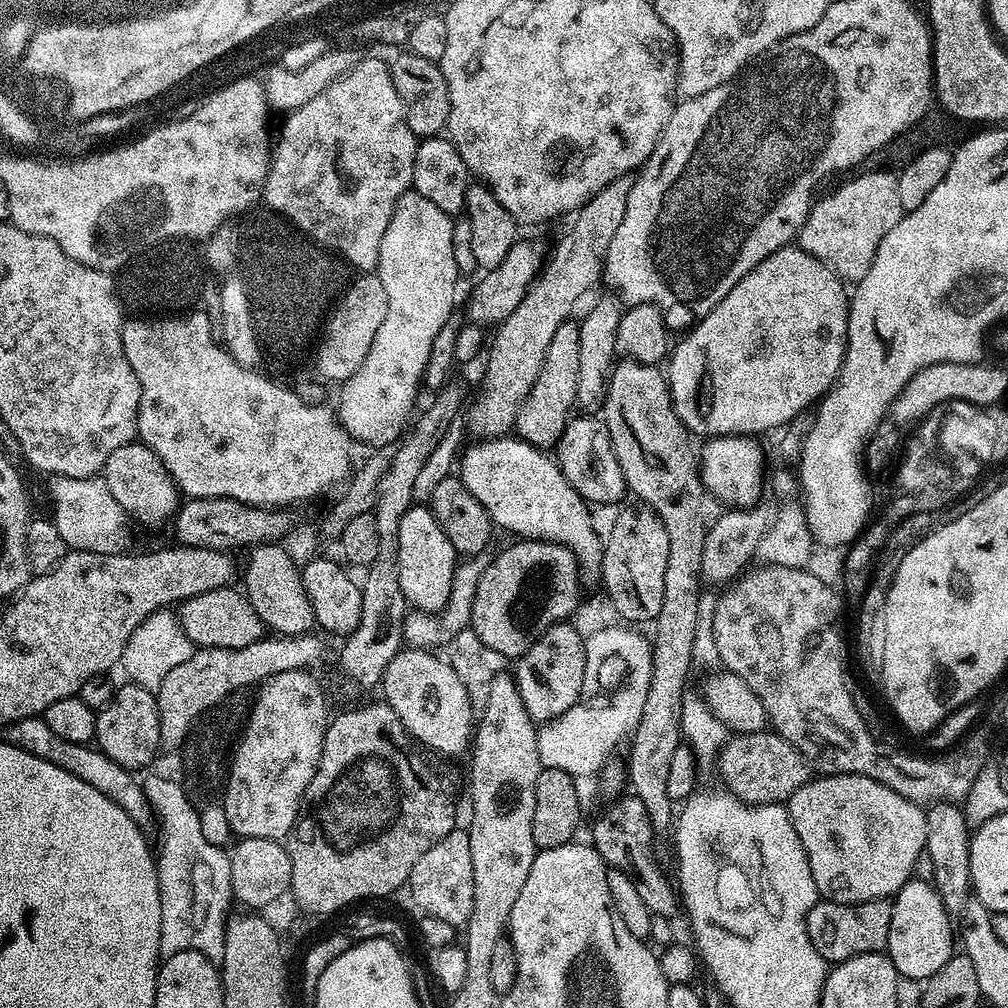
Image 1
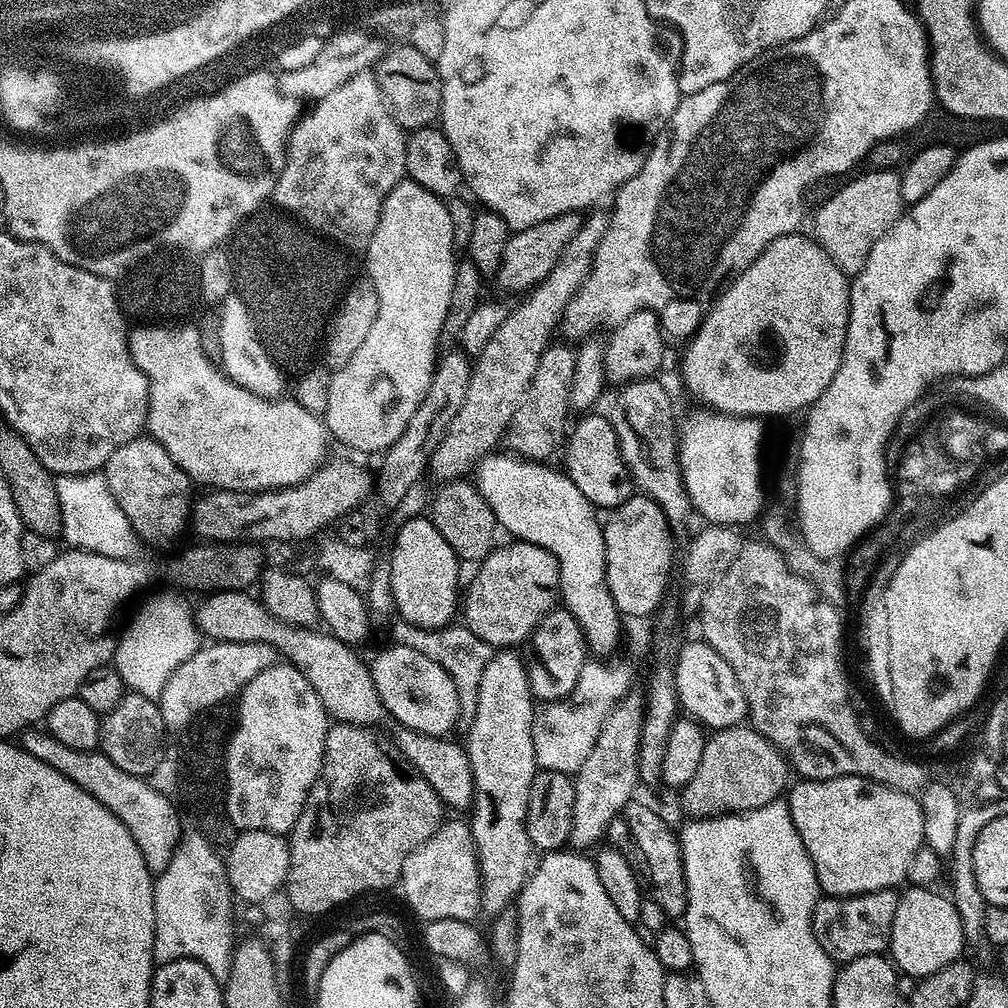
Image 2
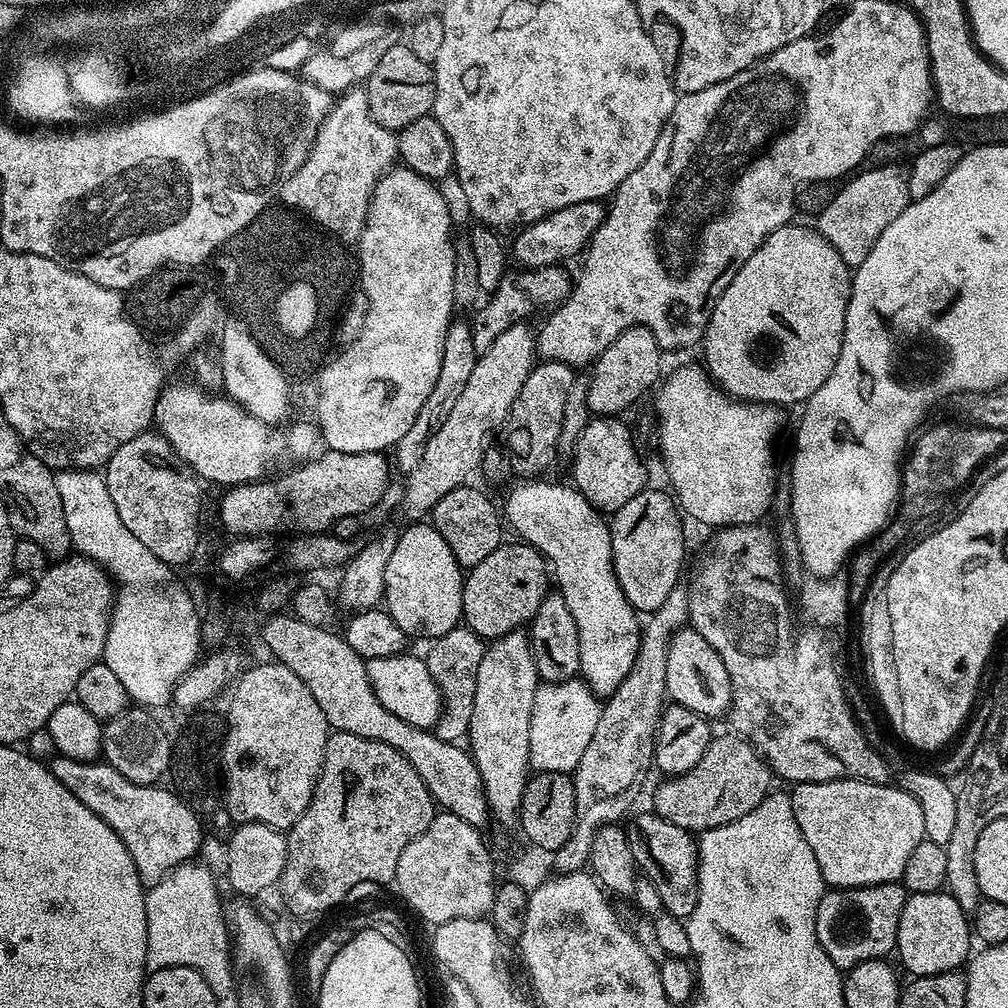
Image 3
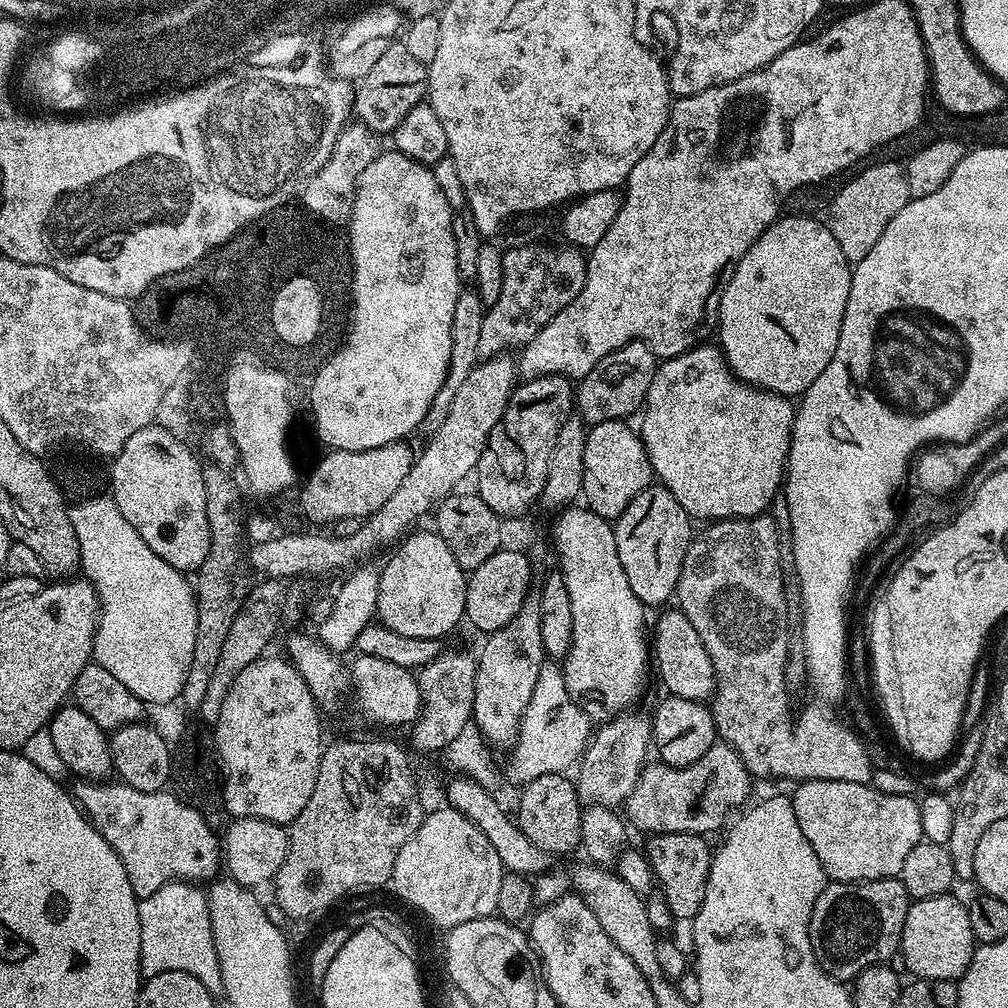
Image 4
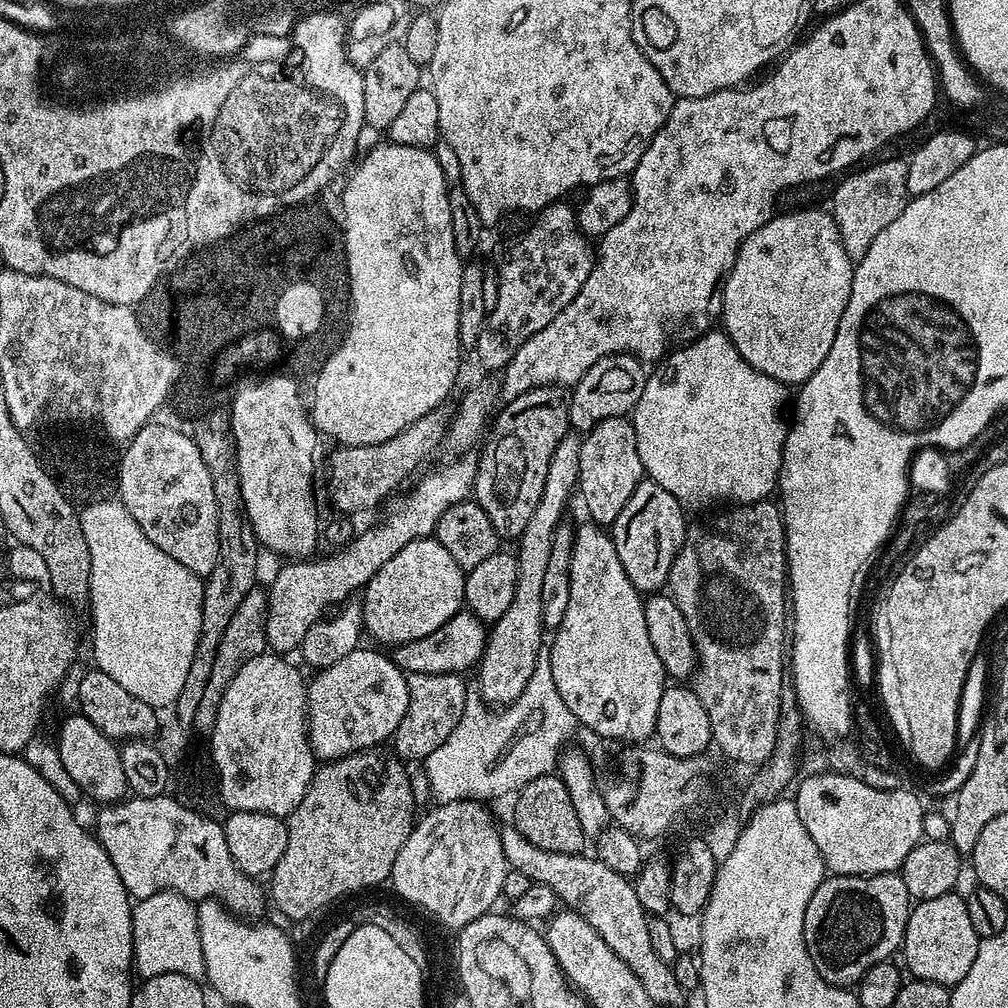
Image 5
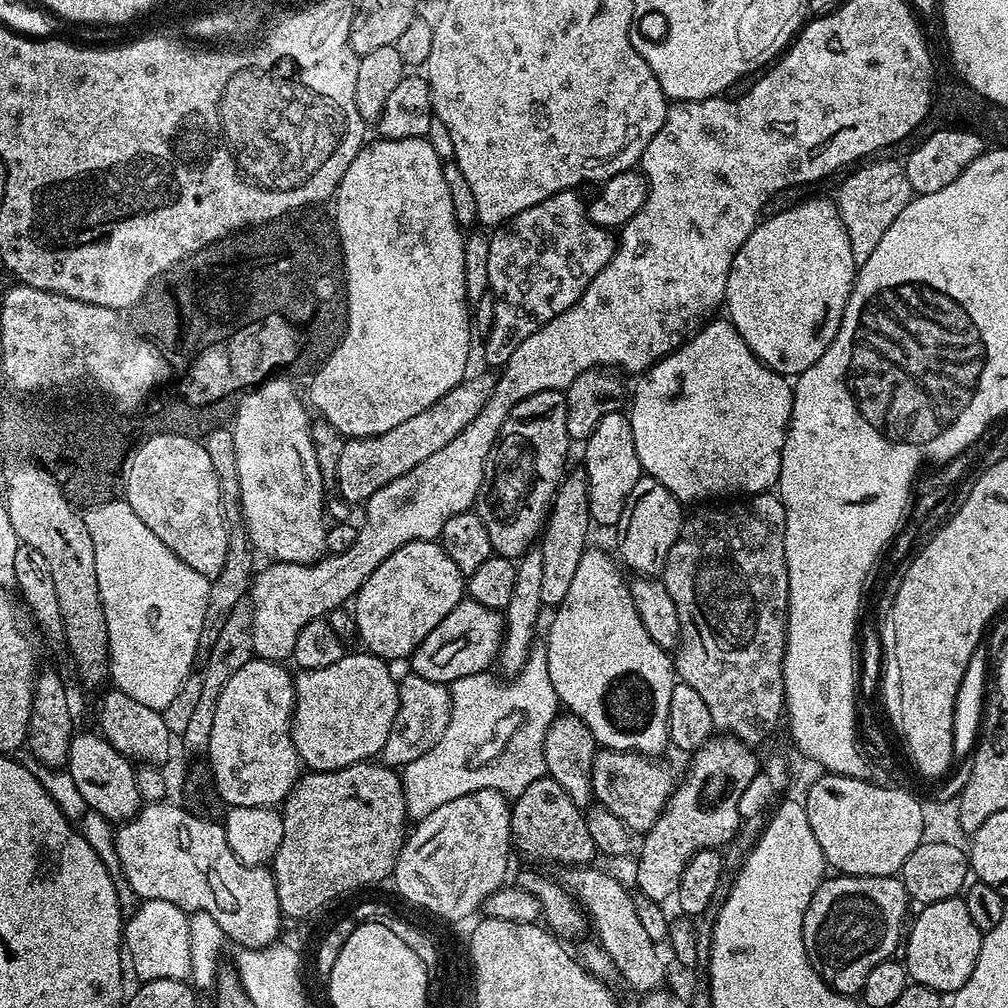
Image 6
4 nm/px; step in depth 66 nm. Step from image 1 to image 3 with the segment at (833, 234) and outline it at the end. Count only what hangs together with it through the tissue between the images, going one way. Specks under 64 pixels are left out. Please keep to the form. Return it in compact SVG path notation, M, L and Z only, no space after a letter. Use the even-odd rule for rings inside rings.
M872 168L863 172L853 175L847 181L849 184L821 210L818 223L818 231L824 235L826 242L830 242L830 246L834 246L834 250L838 250L842 262L846 262L852 270L866 262L866 254L874 250L874 242L878 242L882 230L886 230L886 226L890 226L890 222L894 222L894 218L898 218L910 202L908 181L903 171Z

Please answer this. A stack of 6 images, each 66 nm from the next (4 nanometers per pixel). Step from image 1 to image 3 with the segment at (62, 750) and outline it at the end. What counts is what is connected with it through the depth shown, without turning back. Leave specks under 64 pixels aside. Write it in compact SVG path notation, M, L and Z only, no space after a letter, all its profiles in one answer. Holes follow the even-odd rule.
M59 754L51 757L50 767L54 778L58 778L58 782L62 782L78 802L90 806L90 810L101 816L110 830L122 838L145 886L158 883L166 873L173 872L177 866L189 863L195 857L192 855L200 848L202 821L171 787L135 784L122 778L122 774L106 762L78 762Z

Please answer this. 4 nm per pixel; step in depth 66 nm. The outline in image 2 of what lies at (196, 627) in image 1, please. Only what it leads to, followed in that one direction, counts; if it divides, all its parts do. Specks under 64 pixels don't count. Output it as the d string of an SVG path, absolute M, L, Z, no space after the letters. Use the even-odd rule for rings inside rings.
M251 591L213 592L205 595L195 609L196 626L209 641L222 643L266 643L287 663L294 665L314 686L314 694L322 702L333 721L357 724L375 729L376 724L389 723L390 717L378 690L374 686L371 667L360 660L355 647L344 644L327 631L315 627L300 627L280 621Z

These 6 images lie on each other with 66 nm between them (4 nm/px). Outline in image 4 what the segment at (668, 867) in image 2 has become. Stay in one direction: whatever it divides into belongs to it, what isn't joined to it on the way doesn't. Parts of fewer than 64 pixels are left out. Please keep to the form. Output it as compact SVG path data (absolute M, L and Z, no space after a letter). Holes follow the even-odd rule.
M657 832L646 847L646 855L655 883L661 888L662 899L677 921L691 922L702 910L702 898L706 898L706 882L712 865L713 849L708 848L707 839L698 834L681 832Z

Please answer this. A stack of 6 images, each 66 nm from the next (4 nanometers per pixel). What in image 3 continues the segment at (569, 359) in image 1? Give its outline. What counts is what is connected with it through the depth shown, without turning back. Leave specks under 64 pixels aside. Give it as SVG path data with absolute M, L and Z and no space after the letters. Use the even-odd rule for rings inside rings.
M546 360L537 363L531 374L518 390L514 406L508 411L508 418L498 433L498 444L504 447L504 456L513 460L512 468L520 478L528 478L539 468L544 468L557 455L556 443L562 430L562 410L566 406L566 394L570 386L578 379L573 365Z

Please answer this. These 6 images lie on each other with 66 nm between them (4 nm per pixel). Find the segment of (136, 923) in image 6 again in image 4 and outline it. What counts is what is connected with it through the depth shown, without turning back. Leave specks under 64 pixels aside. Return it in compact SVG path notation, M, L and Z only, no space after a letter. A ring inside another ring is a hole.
M183 880L163 884L154 890L154 894L140 900L138 922L142 930L141 977L185 972L198 978L213 998L223 997L222 972L219 970L218 953L211 934L210 910L203 887Z

